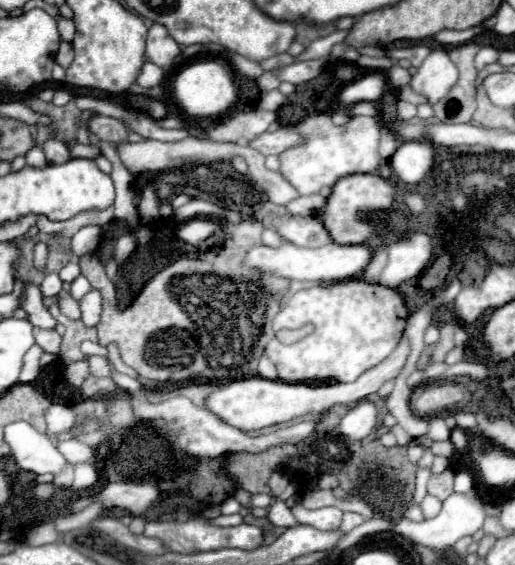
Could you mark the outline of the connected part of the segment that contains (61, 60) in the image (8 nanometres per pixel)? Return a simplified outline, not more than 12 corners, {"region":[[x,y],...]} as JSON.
{"region":[[62,42],[56,62],[68,68],[74,60],[72,44]]}

